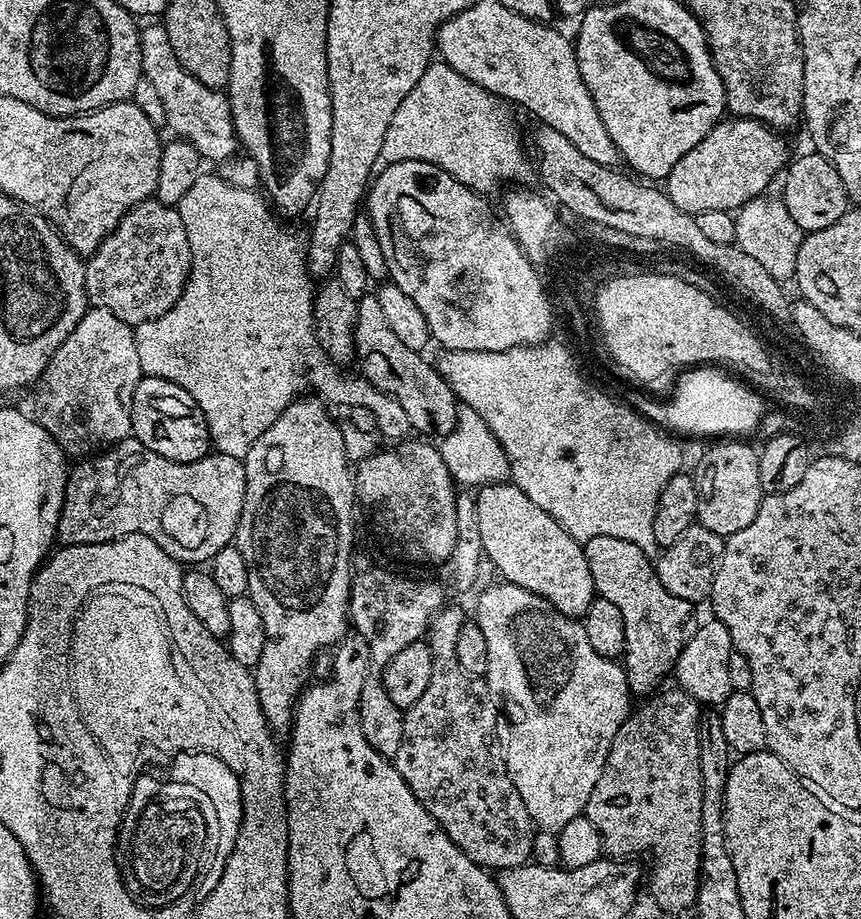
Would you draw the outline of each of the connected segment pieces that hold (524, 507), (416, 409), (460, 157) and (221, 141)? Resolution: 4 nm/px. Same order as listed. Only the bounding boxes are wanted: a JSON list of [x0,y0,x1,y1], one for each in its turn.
[[475,484,596,618],[355,292,460,440],[390,62,530,194],[140,22,238,162]]

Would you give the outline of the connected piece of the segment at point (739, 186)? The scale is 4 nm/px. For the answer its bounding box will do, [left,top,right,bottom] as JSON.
[666,118,789,217]

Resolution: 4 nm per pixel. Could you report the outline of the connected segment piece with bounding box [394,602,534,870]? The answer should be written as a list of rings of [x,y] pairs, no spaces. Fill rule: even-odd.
[[[452,602],[438,609],[428,623],[426,639],[432,655],[430,683],[426,685],[422,698],[418,698],[418,702],[405,711],[402,746],[398,746],[394,763],[406,786],[410,786],[414,798],[426,806],[428,813],[439,822],[440,829],[475,864],[485,870],[513,868],[529,863],[534,825],[494,743],[498,736],[497,705],[483,691],[480,693],[476,689],[477,681],[464,672],[462,666],[458,666],[458,630],[465,619],[459,605]]]

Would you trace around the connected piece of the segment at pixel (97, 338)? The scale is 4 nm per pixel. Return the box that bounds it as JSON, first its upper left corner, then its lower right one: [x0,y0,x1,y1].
[35,307,141,457]

